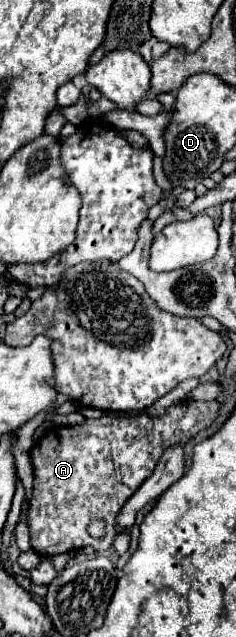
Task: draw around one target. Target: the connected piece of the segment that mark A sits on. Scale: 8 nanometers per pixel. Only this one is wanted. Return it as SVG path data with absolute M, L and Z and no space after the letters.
M186 399L168 409L168 413L160 419L150 419L148 415L136 417L102 417L102 419L86 419L74 427L50 429L38 445L32 449L32 467L34 467L34 495L32 507L28 515L30 523L30 543L32 549L42 557L52 557L58 553L76 551L80 547L94 547L96 551L112 547L114 537L96 539L88 533L88 525L96 519L106 523L106 535L114 531L114 517L124 505L124 501L152 475L156 463L168 447L180 445L192 439L198 431L212 425L218 417L220 403L218 401L192 401Z

